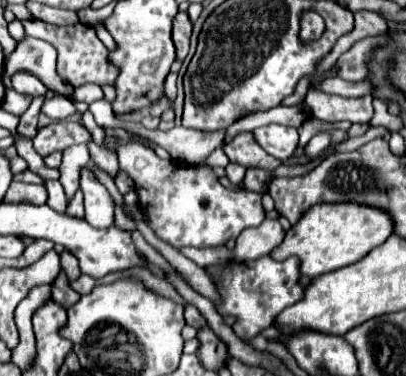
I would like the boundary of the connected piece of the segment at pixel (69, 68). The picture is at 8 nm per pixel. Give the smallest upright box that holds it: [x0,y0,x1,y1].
[23,19,119,87]

